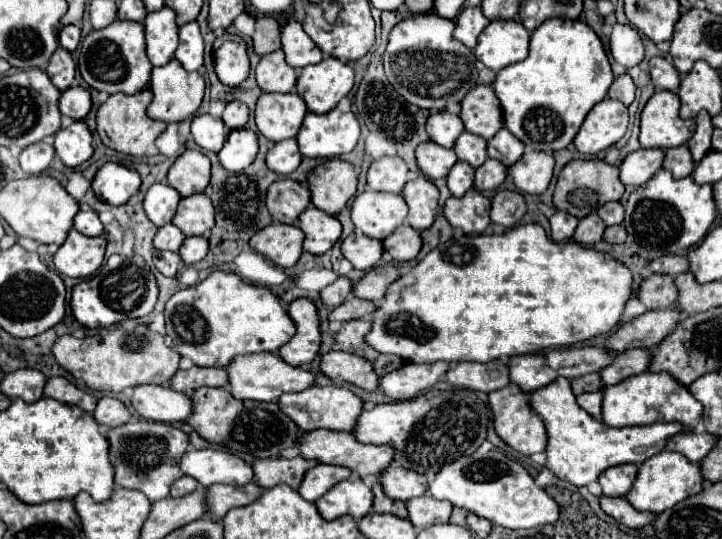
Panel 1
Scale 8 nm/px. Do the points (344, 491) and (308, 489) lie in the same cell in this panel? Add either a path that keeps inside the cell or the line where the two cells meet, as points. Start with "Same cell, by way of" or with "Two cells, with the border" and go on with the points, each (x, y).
Two cells, with the border (314, 503), (318, 498), (324, 496), (330, 488), (338, 484), (338, 482), (352, 478)

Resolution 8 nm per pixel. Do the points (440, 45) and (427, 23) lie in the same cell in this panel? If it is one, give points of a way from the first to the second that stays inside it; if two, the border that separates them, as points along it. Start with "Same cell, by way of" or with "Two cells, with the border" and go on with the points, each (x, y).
Same cell, by way of (438, 35)

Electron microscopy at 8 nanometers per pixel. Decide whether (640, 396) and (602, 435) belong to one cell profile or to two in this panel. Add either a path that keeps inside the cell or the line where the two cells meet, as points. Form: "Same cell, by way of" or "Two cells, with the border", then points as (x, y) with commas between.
Two cells, with the border (601, 420), (606, 426), (609, 426), (610, 428), (647, 426), (650, 424), (655, 424), (656, 422), (675, 422), (683, 426), (683, 433)

